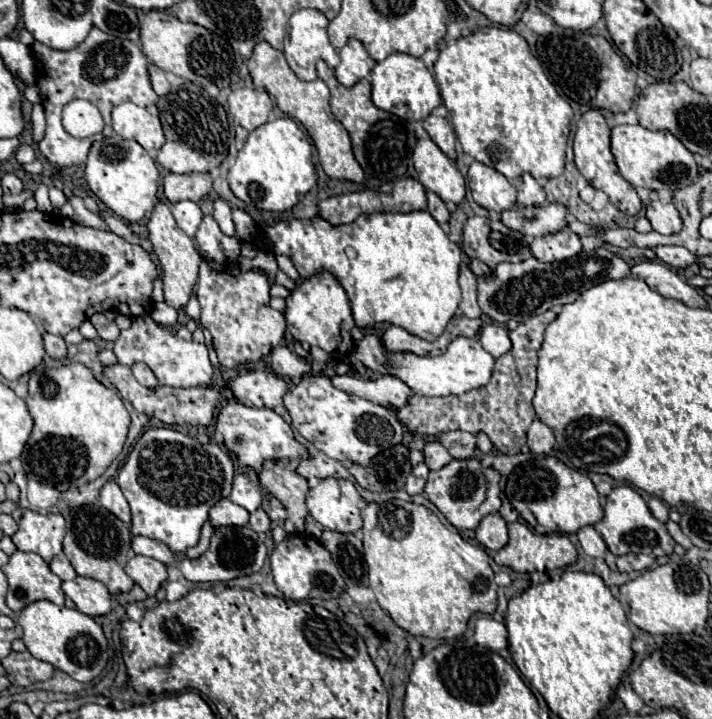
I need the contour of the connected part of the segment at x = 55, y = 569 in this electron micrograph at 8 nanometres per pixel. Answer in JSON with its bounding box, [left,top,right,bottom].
[50,555,76,581]

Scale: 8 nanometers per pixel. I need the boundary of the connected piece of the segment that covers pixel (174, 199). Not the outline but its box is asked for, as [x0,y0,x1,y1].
[164,173,212,203]

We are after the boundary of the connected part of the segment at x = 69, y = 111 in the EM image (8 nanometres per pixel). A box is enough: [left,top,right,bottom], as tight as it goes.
[62,99,104,137]

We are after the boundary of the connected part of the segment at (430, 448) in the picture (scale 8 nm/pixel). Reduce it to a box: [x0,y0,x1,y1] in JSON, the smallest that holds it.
[424,441,454,471]

